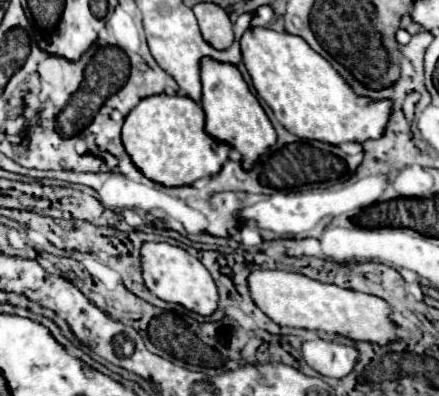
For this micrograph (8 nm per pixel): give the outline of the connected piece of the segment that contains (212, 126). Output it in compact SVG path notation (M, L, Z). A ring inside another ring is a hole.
M212 58L202 60L202 108L206 112L206 132L236 148L242 154L242 168L252 170L254 162L276 144L276 132L262 110L258 98L250 92L240 70L232 64L222 64Z

